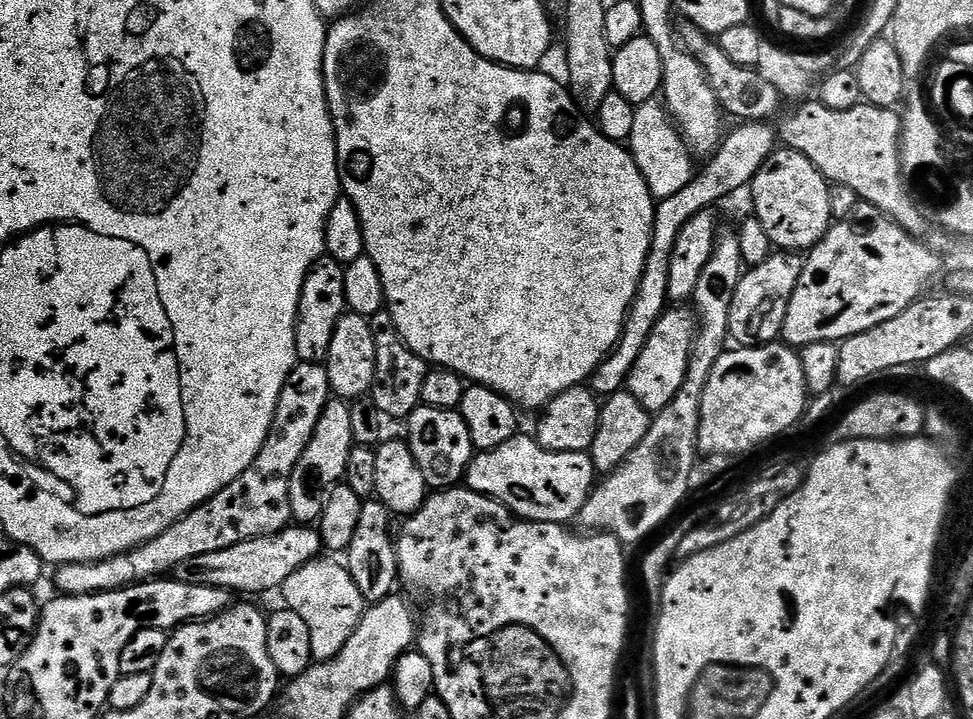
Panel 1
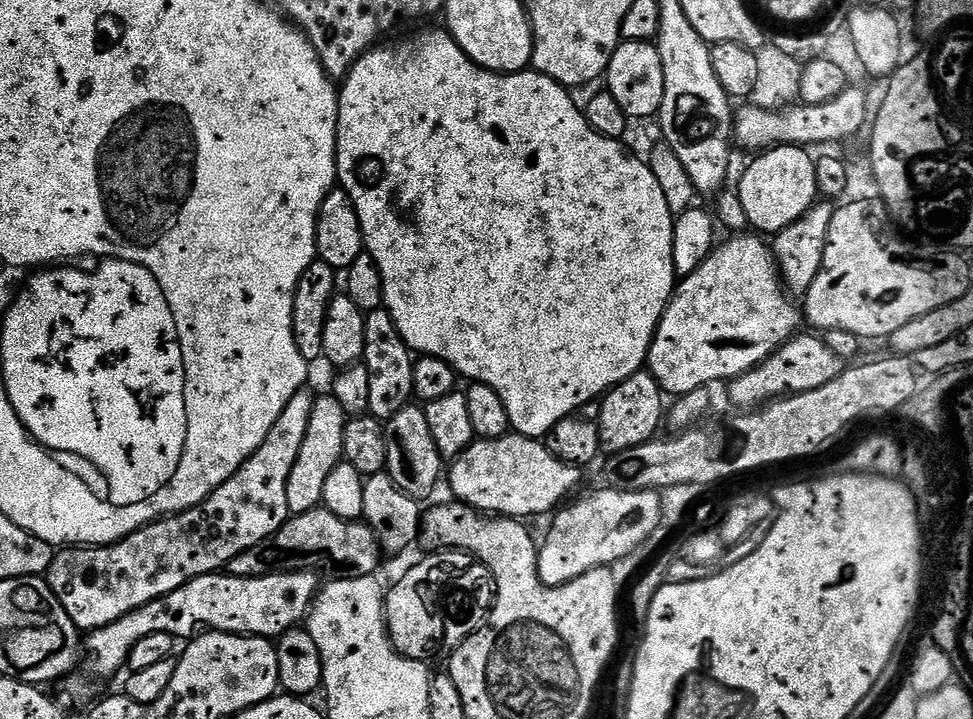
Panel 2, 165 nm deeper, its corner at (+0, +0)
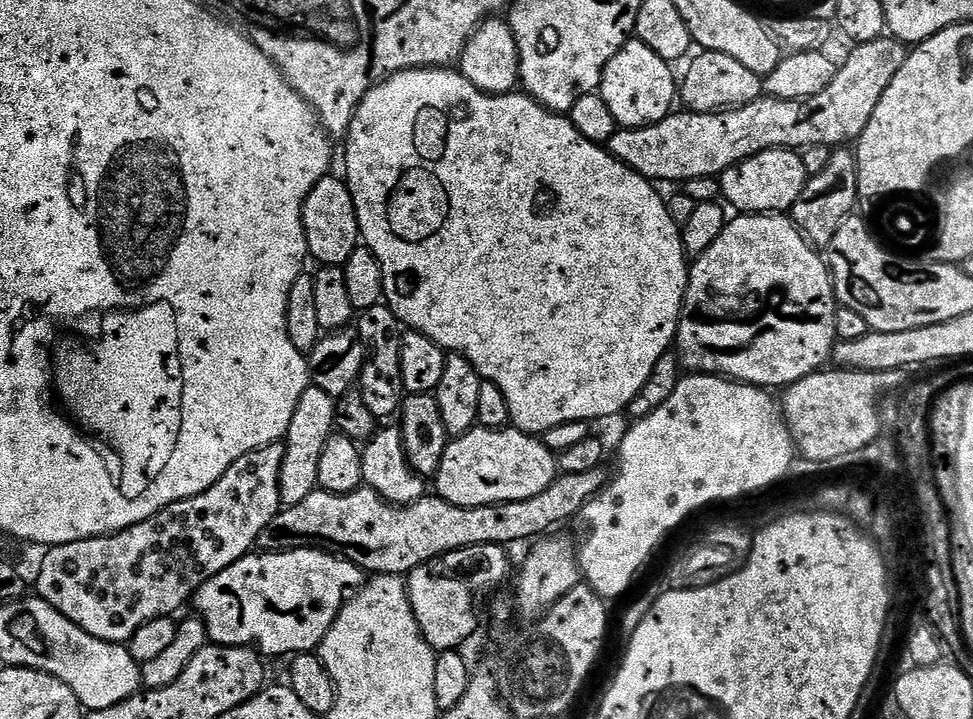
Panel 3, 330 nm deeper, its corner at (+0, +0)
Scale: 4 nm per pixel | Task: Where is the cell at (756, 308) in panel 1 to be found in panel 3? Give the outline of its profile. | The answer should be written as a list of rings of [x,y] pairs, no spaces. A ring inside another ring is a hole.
[[[841,146],[833,151],[830,162],[826,162],[822,169],[822,174],[814,174],[808,178],[804,195],[790,209],[790,219],[813,245],[827,246],[832,243],[840,223],[853,215],[859,194],[856,157],[847,147]]]

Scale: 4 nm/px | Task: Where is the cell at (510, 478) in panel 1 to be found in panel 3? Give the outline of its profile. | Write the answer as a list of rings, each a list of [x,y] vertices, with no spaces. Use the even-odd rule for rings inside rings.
[[[515,426],[506,428],[472,428],[466,434],[455,437],[448,449],[442,454],[440,468],[434,477],[435,495],[446,502],[463,508],[477,508],[487,504],[505,504],[506,502],[522,502],[534,498],[534,494],[542,494],[546,486],[555,482],[558,475],[557,457],[544,445],[543,439],[520,431]]]

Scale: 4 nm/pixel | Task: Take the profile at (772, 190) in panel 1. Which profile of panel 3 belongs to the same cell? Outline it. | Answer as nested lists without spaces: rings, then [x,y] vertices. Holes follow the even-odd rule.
[[[771,148],[757,156],[748,156],[740,164],[727,168],[719,176],[723,199],[728,199],[740,214],[784,214],[804,195],[809,176],[800,152]]]

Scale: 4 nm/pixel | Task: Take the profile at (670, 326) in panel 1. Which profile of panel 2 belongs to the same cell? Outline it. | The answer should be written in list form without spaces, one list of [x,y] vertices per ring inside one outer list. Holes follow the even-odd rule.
[[[736,234],[728,240],[724,245],[713,247],[711,254],[704,259],[702,266],[698,266],[698,270],[694,270],[690,275],[683,277],[676,285],[676,291],[672,293],[672,301],[668,303],[667,310],[662,314],[659,326],[656,327],[656,333],[652,339],[652,345],[648,351],[648,359],[646,361],[646,371],[653,376],[658,382],[660,391],[672,398],[679,398],[690,394],[690,390],[698,390],[699,388],[708,388],[712,386],[715,380],[724,380],[723,382],[731,382],[736,377],[749,372],[751,368],[756,368],[765,358],[772,355],[777,348],[782,347],[793,336],[797,335],[799,324],[802,324],[802,312],[799,307],[796,308],[791,304],[789,293],[782,287],[781,277],[778,275],[778,269],[774,261],[774,257],[770,251],[769,245],[764,244],[759,235]]]

